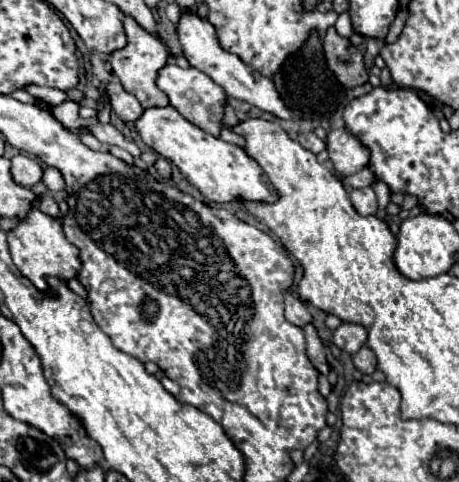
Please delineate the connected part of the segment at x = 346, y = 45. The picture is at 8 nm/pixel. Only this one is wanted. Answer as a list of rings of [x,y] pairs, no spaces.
[[[328,28],[324,38],[324,54],[330,70],[346,86],[362,86],[368,82],[368,72],[364,70],[364,54],[360,48],[352,46],[348,38],[342,38],[336,28]]]

